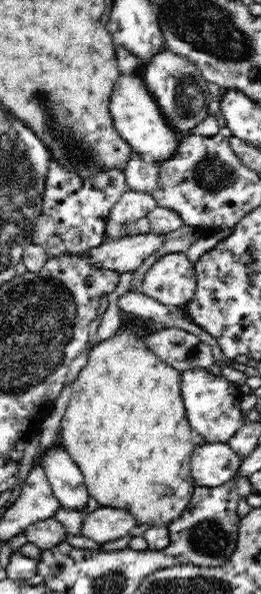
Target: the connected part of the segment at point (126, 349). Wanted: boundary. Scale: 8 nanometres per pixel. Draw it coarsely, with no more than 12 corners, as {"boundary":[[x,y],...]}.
{"boundary":[[125,317],[71,383],[58,444],[100,506],[184,513],[181,371]]}

